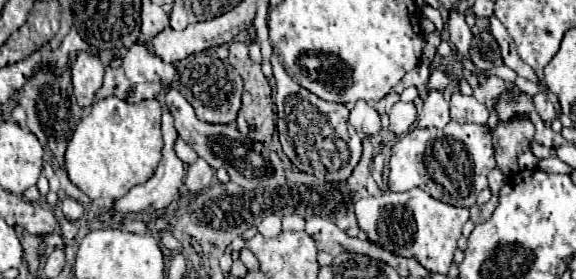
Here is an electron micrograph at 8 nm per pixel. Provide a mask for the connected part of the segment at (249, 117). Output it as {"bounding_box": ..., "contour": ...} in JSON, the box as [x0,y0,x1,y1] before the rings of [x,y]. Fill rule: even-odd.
{"bounding_box":[227,42,275,142],"contour":[[[233,42],[231,48],[229,48],[229,58],[227,62],[239,72],[239,76],[243,78],[245,82],[245,90],[243,90],[243,102],[241,102],[241,110],[237,114],[237,130],[255,140],[255,142],[271,142],[273,138],[273,132],[275,132],[275,104],[273,104],[273,98],[271,98],[271,86],[269,86],[269,80],[263,76],[261,72],[261,64],[253,62],[249,58],[249,50],[245,46],[245,42]]]}

